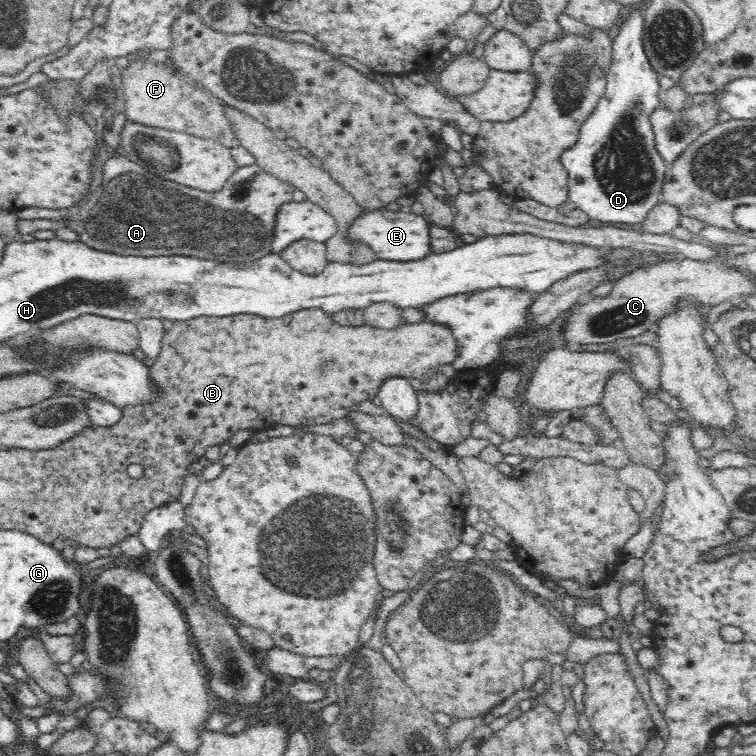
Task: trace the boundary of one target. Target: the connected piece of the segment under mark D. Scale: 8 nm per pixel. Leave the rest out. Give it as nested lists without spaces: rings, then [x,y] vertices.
[[[640,7],[638,10],[631,8],[631,11],[630,16],[612,36],[613,58],[607,74],[605,94],[580,127],[578,142],[561,154],[561,161],[568,171],[569,200],[590,219],[637,225],[644,222],[654,205],[662,202],[663,182],[668,164],[657,151],[650,122],[650,114],[662,105],[664,94],[658,82],[659,74],[652,68],[643,47],[644,20],[640,17]]]

